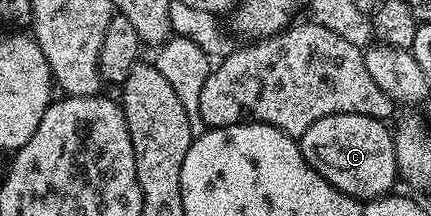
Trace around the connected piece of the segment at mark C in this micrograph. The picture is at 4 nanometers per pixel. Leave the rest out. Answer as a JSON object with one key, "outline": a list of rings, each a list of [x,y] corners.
{"outline":[[[333,114],[316,120],[308,128],[308,132],[300,135],[300,145],[304,160],[324,180],[332,183],[340,192],[344,192],[353,198],[369,200],[389,195],[390,190],[398,178],[398,165],[396,164],[396,152],[394,151],[394,139],[391,131],[386,131],[387,123],[377,118],[360,116],[359,114]]]}

